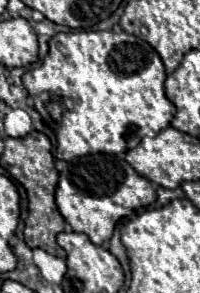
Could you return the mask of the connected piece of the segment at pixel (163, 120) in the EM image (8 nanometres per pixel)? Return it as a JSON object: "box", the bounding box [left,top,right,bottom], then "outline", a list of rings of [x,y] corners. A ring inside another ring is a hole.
{"box":[22,32,176,160],"outline":[[[58,32],[50,38],[50,50],[42,66],[22,76],[24,88],[34,98],[34,108],[50,116],[56,126],[56,156],[72,160],[86,154],[126,154],[144,136],[168,128],[176,106],[166,98],[166,70],[158,52],[142,38],[126,32]]]}

